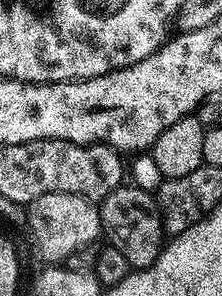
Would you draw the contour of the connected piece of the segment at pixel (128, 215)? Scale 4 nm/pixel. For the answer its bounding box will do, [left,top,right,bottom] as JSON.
[99,183,167,270]

